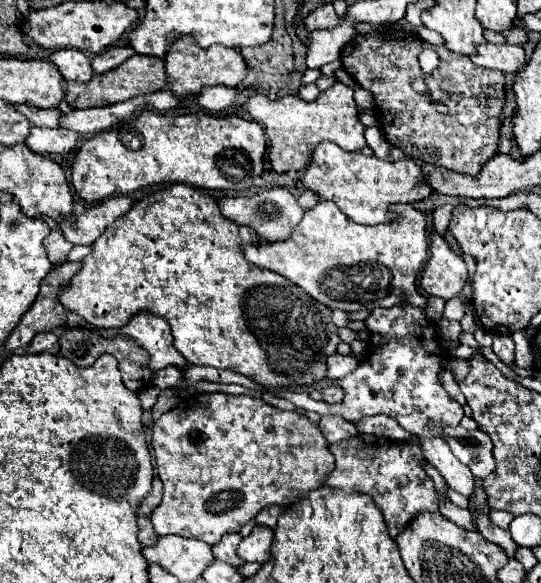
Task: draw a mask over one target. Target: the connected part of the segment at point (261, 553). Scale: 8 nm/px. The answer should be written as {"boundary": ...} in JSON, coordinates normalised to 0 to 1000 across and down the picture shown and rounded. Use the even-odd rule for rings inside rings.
{"boundary":[[[468,906],[468,913],[445,926],[438,937],[438,950],[453,964],[494,964],[497,961],[497,943],[505,930],[505,913],[501,906]]]}

